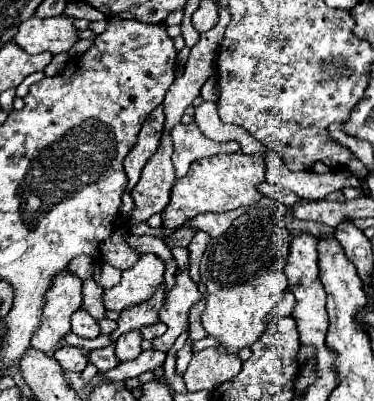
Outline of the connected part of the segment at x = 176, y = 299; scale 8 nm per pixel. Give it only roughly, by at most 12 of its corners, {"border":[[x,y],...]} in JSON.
{"border":[[178,273],[176,287],[166,293],[160,321],[168,331],[154,339],[166,353],[188,329],[188,311],[200,301],[198,285]]}

